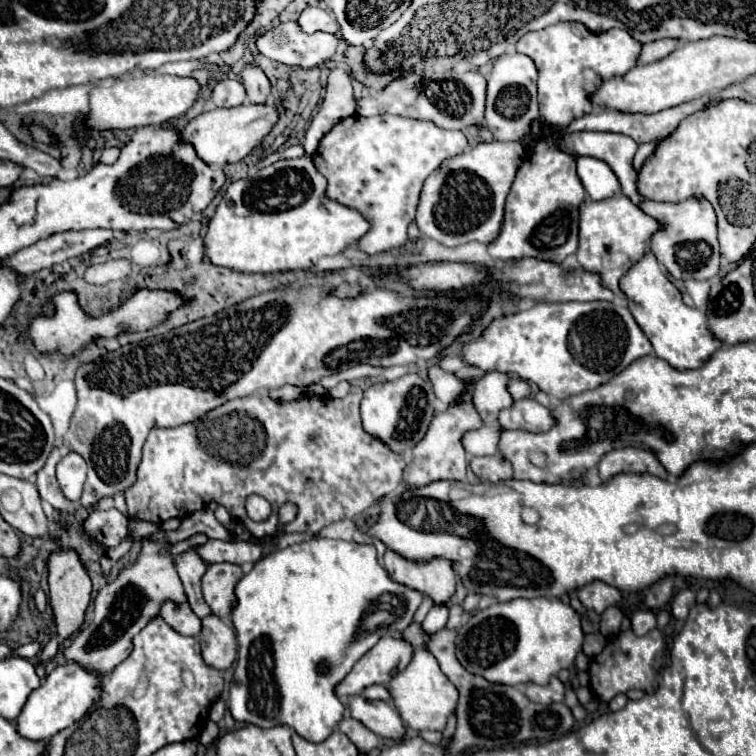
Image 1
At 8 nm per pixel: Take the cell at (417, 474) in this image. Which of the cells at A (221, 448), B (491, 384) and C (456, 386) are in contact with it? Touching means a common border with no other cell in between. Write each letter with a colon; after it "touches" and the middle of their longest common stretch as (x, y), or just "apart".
A: touches (404, 467)
B: touches (477, 412)
C: touches (452, 403)

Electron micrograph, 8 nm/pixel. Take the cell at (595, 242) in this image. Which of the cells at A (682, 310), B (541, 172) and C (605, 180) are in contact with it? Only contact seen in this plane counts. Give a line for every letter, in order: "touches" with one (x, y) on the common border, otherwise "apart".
A: touches (623, 274)
B: touches (578, 225)
C: touches (603, 198)

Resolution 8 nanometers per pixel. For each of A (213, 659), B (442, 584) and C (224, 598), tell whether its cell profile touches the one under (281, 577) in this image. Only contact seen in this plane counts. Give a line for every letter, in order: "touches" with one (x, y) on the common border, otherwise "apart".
A: touches (237, 644)
B: touches (401, 582)
C: touches (235, 594)

